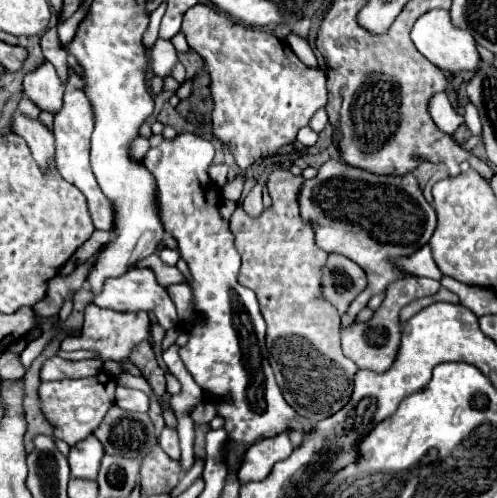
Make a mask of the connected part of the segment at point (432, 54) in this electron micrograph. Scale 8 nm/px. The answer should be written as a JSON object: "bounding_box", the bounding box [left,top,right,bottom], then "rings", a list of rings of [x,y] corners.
{"bounding_box":[412,10,480,74],"rings":[[[430,10],[424,16],[420,16],[412,28],[412,42],[420,54],[424,54],[434,66],[448,74],[456,72],[478,72],[480,68],[480,54],[476,48],[476,40],[470,32],[458,30],[450,22],[448,10]]]}

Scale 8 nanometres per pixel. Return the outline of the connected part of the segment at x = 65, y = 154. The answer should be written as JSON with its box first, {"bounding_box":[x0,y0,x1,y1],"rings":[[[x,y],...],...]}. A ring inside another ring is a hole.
{"bounding_box":[54,88,112,230],"rings":[[[68,88],[64,94],[64,106],[54,116],[54,136],[56,136],[56,168],[60,176],[74,184],[88,200],[90,216],[96,228],[100,230],[112,230],[112,204],[106,200],[106,196],[100,192],[100,186],[96,184],[96,178],[90,170],[89,146],[90,138],[94,128],[92,120],[92,106],[86,98],[86,94],[78,88]]]}

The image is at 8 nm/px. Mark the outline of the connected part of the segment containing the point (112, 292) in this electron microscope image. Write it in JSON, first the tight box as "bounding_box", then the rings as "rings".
{"bounding_box":[94,268,178,330],"rings":[[[134,268],[134,272],[128,272],[126,276],[106,280],[104,290],[94,298],[94,304],[116,312],[152,312],[158,318],[160,326],[164,326],[166,330],[178,326],[176,306],[172,304],[166,288],[158,284],[156,274],[150,268]]]}

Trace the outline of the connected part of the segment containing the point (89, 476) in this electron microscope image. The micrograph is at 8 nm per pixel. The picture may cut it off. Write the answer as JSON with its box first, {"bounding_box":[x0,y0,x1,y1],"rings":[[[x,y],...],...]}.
{"bounding_box":[68,436,104,480],"rings":[[[88,436],[74,448],[70,448],[68,462],[74,478],[82,480],[96,480],[96,472],[100,470],[100,460],[104,456],[102,444],[96,440],[96,436]]]}

